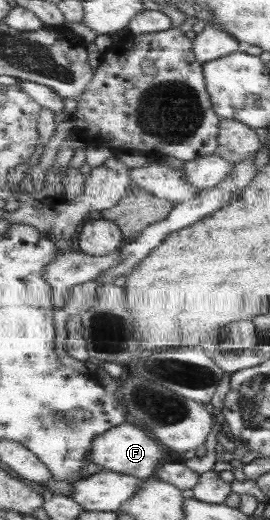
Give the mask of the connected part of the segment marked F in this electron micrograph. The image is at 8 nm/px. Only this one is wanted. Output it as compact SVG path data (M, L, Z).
M128 420L97 437L88 457L91 463L103 467L105 471L131 474L137 478L146 479L156 474L160 466L159 462L163 460L163 450L160 443L147 430L144 430L144 427Z

